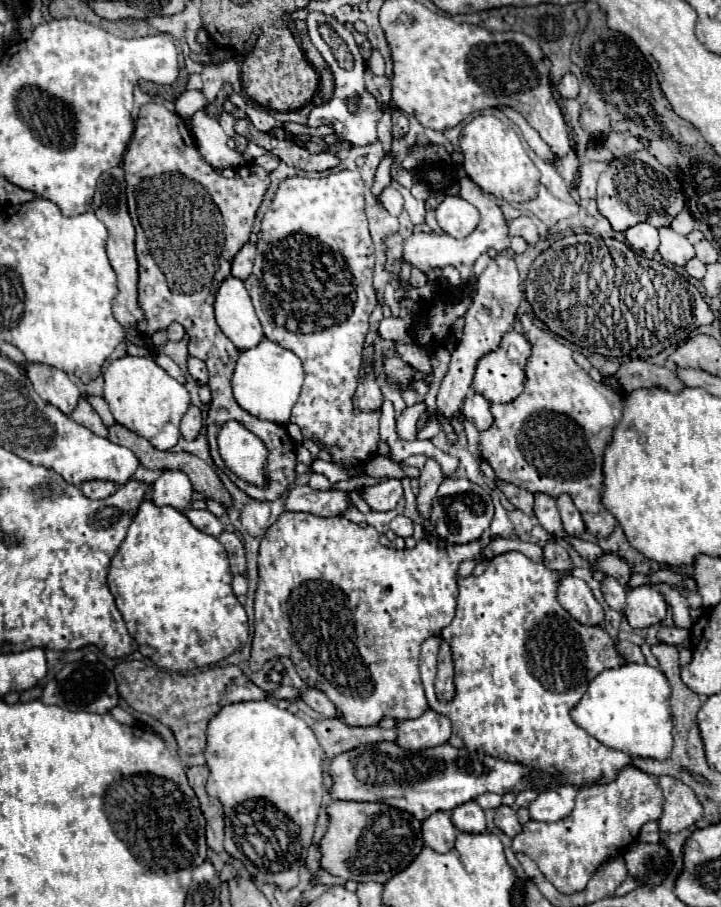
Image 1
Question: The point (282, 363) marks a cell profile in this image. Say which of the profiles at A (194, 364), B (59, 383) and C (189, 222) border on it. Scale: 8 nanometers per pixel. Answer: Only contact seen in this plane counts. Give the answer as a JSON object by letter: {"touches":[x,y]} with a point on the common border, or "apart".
{"A":"apart","B":"apart","C":{"touches":[240,404]}}

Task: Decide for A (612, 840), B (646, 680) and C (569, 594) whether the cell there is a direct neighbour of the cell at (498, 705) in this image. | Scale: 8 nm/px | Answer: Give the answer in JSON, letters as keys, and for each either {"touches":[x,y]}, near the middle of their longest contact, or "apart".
{"A":{"touches":[613,779]},"B":{"touches":[584,729]},"C":{"touches":[568,611]}}

